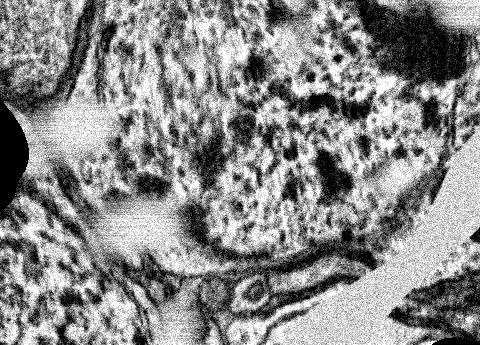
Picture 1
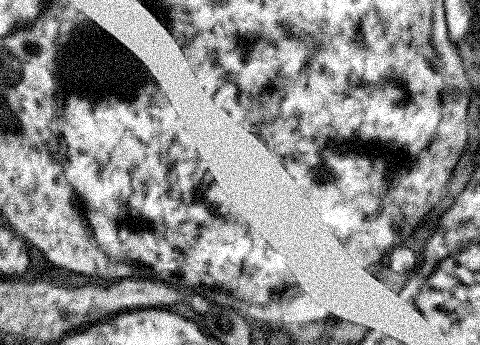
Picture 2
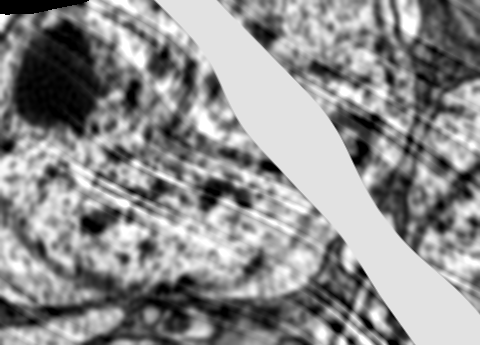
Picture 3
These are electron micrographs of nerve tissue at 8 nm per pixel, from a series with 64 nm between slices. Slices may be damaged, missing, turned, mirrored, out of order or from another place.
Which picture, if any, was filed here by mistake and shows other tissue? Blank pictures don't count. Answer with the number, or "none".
none

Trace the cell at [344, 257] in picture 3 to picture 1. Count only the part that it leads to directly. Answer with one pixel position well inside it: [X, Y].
[131, 258]

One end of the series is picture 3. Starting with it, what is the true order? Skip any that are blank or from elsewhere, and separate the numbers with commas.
3, 2, 1

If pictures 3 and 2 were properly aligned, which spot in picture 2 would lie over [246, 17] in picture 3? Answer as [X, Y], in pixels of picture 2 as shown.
[296, 29]

